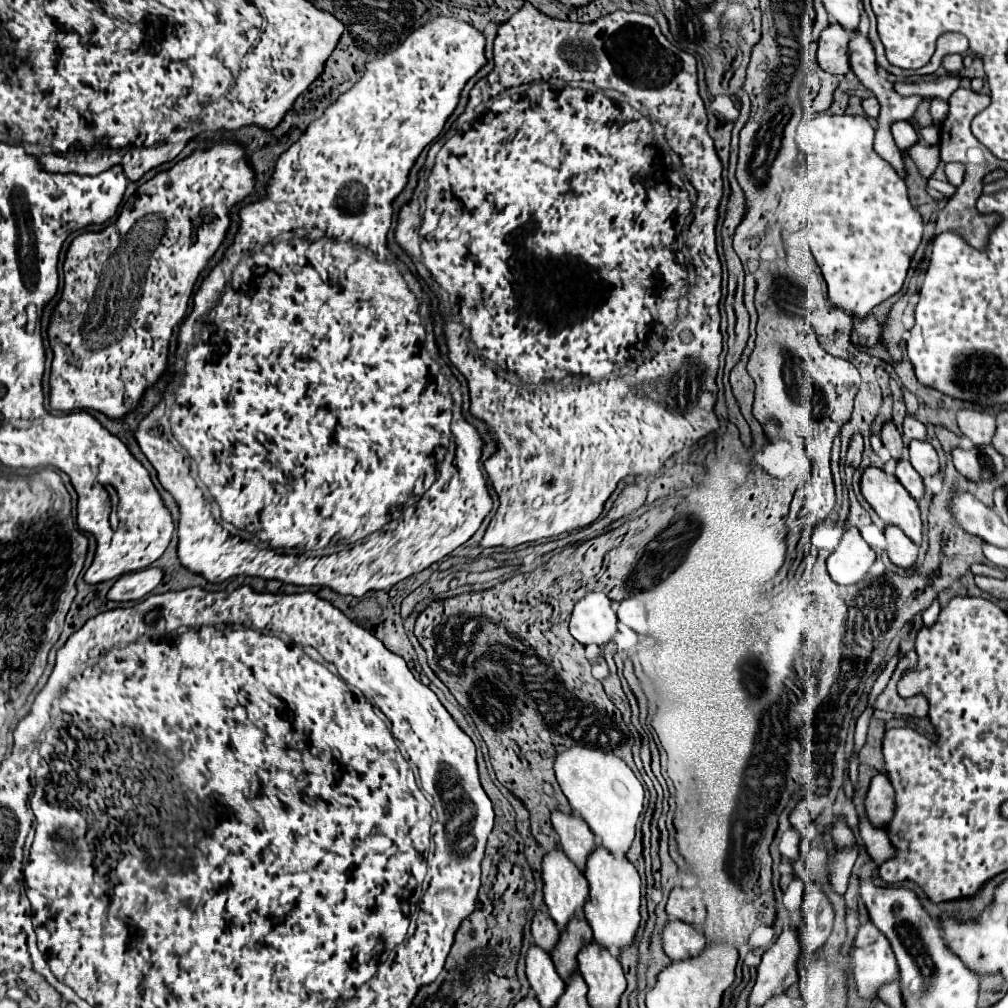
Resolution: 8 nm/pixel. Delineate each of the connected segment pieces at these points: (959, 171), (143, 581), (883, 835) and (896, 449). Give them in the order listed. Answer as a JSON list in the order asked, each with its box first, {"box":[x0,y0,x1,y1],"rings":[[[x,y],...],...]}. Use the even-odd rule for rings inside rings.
[{"box":[946,164,964,186],"rings":[[[946,164],[946,178],[952,186],[958,186],[962,182],[964,166],[962,164]]]},{"box":[108,568,164,602],"rings":[[[144,568],[138,572],[128,572],[120,576],[108,592],[110,600],[116,602],[138,602],[148,596],[164,578],[160,568]]]},{"box":[860,820,896,866],"rings":[[[860,820],[860,836],[866,844],[868,854],[872,856],[872,860],[880,866],[882,862],[890,860],[892,856],[896,856],[896,846],[890,842],[888,832],[884,828],[876,828],[872,826],[868,820]]]},{"box":[882,422,904,462],"rings":[[[886,422],[884,428],[882,428],[882,444],[884,448],[890,452],[892,460],[898,462],[902,458],[902,448],[904,448],[904,442],[902,442],[902,434],[896,430],[896,426],[892,422]]]}]

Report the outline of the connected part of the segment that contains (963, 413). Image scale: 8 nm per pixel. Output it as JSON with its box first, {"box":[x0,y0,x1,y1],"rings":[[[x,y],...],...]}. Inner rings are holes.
{"box":[956,410,996,446],"rings":[[[960,410],[956,418],[962,434],[970,438],[974,446],[988,446],[992,442],[994,426],[996,426],[994,416],[972,412],[972,410]]]}

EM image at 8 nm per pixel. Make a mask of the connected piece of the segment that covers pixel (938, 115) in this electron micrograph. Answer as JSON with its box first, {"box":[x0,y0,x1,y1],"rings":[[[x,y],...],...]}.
{"box":[930,98,949,122],"rings":[[[935,98],[930,102],[930,112],[934,122],[942,122],[947,117],[949,105],[947,102]]]}

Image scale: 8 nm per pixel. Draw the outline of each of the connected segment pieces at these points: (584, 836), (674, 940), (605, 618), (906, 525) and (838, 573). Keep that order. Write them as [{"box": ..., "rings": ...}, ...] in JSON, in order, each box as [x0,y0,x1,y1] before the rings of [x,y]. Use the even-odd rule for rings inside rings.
[{"box":[552,812,598,870],"rings":[[[554,812],[552,824],[566,856],[578,866],[578,870],[586,870],[586,858],[598,846],[592,830],[586,826],[582,818],[576,818],[574,814],[564,814],[564,812]]]},{"box":[662,920,708,962],"rings":[[[670,920],[662,932],[662,944],[670,960],[680,962],[682,958],[700,954],[708,946],[708,940],[694,926],[686,926],[686,922],[680,920]]]},{"box":[570,592,618,646],"rings":[[[592,592],[584,596],[572,612],[570,634],[580,644],[606,646],[618,632],[618,616],[606,594]]]},{"box":[860,468,922,544],"rings":[[[866,468],[860,486],[866,502],[886,524],[898,526],[916,544],[922,542],[922,518],[918,504],[900,486],[894,474],[880,468]]]},{"box":[828,528,876,584],"rings":[[[848,528],[838,548],[828,556],[828,574],[838,584],[856,584],[866,578],[870,566],[876,560],[876,552],[862,540],[856,528]]]}]

